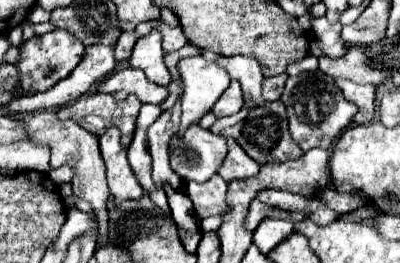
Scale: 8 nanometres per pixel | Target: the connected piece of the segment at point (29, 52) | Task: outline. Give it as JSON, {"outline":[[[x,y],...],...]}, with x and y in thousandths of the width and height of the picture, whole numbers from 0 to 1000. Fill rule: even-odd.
{"outline":[[[138,106],[133,122],[118,122],[108,137],[88,137],[68,160],[58,160],[53,167],[53,221],[43,236],[58,342],[63,350],[123,342],[128,327],[138,327],[148,304],[168,297],[188,266],[188,251],[203,236],[208,205],[213,205],[208,160],[153,106]]]}

